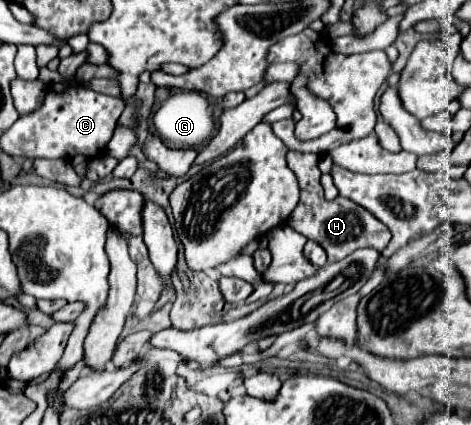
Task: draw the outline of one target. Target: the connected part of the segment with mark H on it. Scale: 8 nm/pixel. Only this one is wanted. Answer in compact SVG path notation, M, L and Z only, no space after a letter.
M289 151L287 165L297 175L299 189L301 189L301 199L289 217L289 225L301 235L305 235L307 239L317 241L327 251L329 263L341 261L343 257L351 255L361 247L371 247L377 251L383 251L387 247L387 243L391 241L391 231L379 219L375 219L367 209L343 197L337 197L335 201L325 201L323 187L321 187L321 171L317 167L319 157L315 153Z

